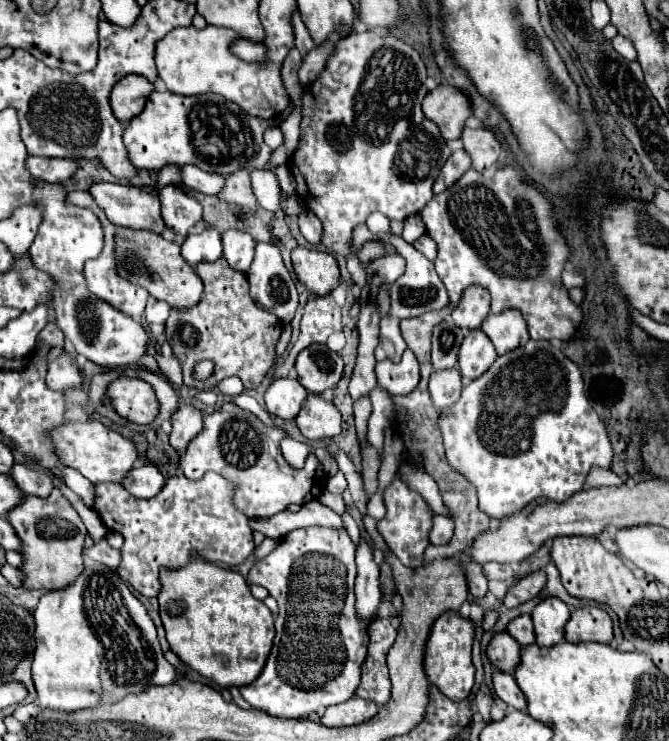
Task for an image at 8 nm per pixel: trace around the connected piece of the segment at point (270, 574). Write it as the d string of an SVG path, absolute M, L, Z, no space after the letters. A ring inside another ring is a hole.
M314 526L286 534L278 542L276 550L252 566L252 584L264 586L280 606L276 616L274 648L266 660L266 666L252 684L240 688L242 696L254 708L260 708L272 716L302 718L310 712L316 712L320 706L326 708L352 698L360 680L362 658L366 658L366 628L370 624L358 622L354 612L354 552L356 548L346 532Z

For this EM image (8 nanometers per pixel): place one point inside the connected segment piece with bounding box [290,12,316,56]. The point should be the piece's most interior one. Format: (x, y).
(302, 39)

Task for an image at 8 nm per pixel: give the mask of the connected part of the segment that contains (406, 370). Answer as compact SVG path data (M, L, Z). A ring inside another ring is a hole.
M406 350L400 362L392 362L392 360L378 362L376 376L378 376L378 384L384 390L388 390L392 396L410 394L420 380L418 360L410 350Z

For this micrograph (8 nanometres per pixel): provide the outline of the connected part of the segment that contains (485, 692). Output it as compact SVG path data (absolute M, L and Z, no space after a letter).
M480 686L478 688L478 692L476 692L476 700L474 700L474 706L476 706L476 710L480 712L480 716L488 722L490 720L490 706L494 704L494 698L492 698L492 694L490 694L490 690L488 690L488 686Z

